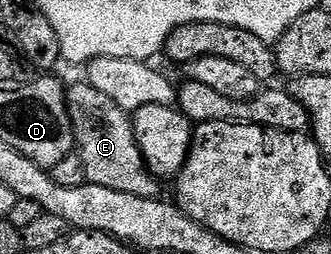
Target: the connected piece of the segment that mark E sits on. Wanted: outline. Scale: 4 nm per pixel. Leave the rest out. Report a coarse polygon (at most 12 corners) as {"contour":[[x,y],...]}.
{"contour":[[81,80],[66,89],[87,182],[156,198],[132,117]]}

